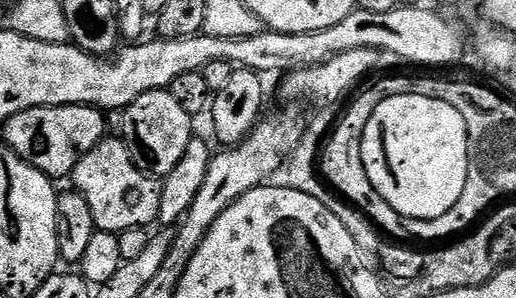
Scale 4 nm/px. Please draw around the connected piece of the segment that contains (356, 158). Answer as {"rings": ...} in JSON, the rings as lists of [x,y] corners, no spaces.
{"rings":[[[368,87],[363,88],[355,96],[355,101],[351,105],[345,106],[337,124],[330,130],[321,147],[320,173],[326,185],[338,197],[345,199],[359,213],[369,218],[383,234],[398,239],[398,236],[403,236],[404,233],[404,218],[378,194],[376,187],[372,187],[372,183],[364,171],[364,159],[362,158],[364,127],[368,127],[368,119],[372,119],[374,114],[373,111],[368,111],[368,97],[365,95],[368,95]]]}

